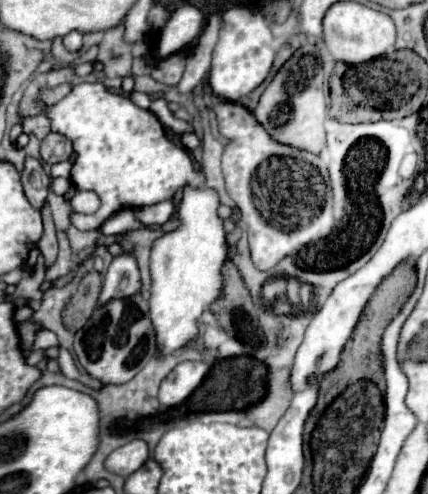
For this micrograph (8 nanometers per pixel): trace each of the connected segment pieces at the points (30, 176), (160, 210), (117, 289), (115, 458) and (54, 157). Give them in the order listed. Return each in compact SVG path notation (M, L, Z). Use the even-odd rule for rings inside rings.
M26 158L22 170L22 186L28 202L34 208L42 208L50 190L50 176L44 172L42 164L36 158Z
M160 202L160 204L154 204L154 206L146 206L146 208L136 208L134 214L140 222L144 222L146 226L150 224L164 224L168 222L168 218L172 216L172 202Z
M124 254L112 260L110 268L104 274L104 286L98 304L106 304L114 296L126 298L140 290L140 270L132 254Z
M132 440L132 442L116 448L114 452L110 452L110 456L106 458L104 466L112 474L118 474L118 476L128 478L146 460L148 460L148 444L144 440Z
M50 132L50 134L42 140L40 156L42 156L42 160L46 160L48 164L62 162L62 160L70 160L72 154L74 154L72 144L70 144L70 140L64 138L62 134L54 134L54 132Z

